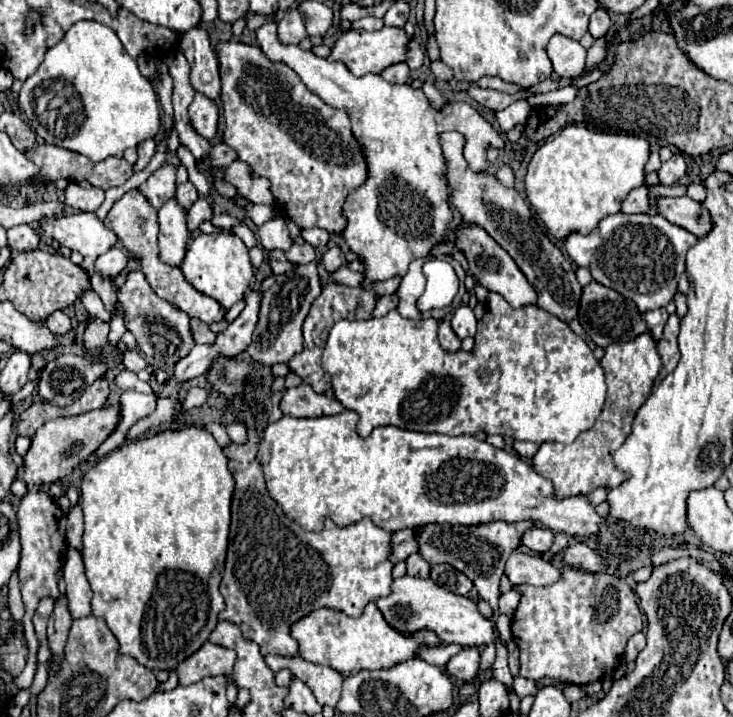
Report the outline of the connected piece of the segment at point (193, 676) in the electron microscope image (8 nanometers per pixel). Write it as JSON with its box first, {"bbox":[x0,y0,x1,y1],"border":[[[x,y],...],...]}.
{"bbox":[176,642,236,686],"border":[[[204,642],[204,646],[190,658],[186,658],[176,670],[180,676],[180,684],[188,686],[202,680],[204,676],[220,676],[220,674],[230,676],[234,662],[236,662],[236,652],[232,648]]]}

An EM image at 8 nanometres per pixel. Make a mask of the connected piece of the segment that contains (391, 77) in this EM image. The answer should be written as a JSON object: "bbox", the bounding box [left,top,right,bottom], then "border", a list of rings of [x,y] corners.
{"bbox":[382,62,410,84],"border":[[[400,62],[400,64],[392,64],[388,66],[384,72],[382,72],[382,78],[392,82],[392,84],[406,84],[408,82],[408,76],[410,76],[410,68],[406,62]]]}

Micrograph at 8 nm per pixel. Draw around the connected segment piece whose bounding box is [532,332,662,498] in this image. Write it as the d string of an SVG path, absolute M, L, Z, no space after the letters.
M644 332L632 342L608 346L606 356L600 360L600 366L604 368L608 384L608 396L602 416L590 430L582 432L572 444L544 442L532 458L534 470L554 484L556 498L586 496L596 488L614 488L624 482L624 474L614 466L612 454L630 436L636 410L646 402L648 394L652 392L662 362L656 352L654 338L650 336L650 332Z

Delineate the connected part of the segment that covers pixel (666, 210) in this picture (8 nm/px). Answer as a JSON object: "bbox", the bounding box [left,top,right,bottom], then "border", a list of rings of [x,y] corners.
{"bbox":[658,196,712,238],"border":[[[690,196],[660,198],[658,210],[668,222],[686,228],[698,238],[702,238],[704,234],[708,234],[708,230],[712,230],[712,218],[708,218],[708,210],[704,210],[702,202],[696,202]]]}

